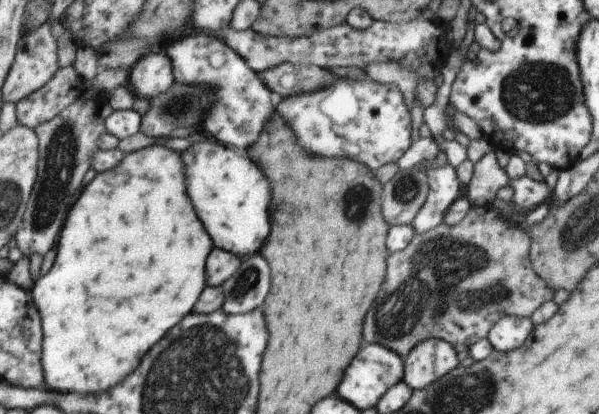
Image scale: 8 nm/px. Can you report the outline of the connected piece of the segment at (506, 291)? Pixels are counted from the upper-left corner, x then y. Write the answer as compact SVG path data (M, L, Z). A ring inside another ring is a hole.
M473 204L467 217L461 223L451 227L443 221L437 227L425 231L425 233L415 234L411 243L403 251L393 253L393 259L389 259L389 283L385 283L385 291L381 291L381 299L377 299L377 307L373 307L373 311L369 311L369 319L365 319L365 341L392 348L402 357L411 353L421 342L431 338L439 338L449 343L464 344L470 347L478 341L485 340L491 333L492 326L495 326L501 318L508 318L510 315L530 318L545 302L553 300L554 290L549 289L549 283L546 283L545 279L541 279L541 271L537 273L533 269L532 236L529 233L523 233L517 227L507 225L501 219L497 219L497 213L501 215L495 207L491 209L483 205Z

